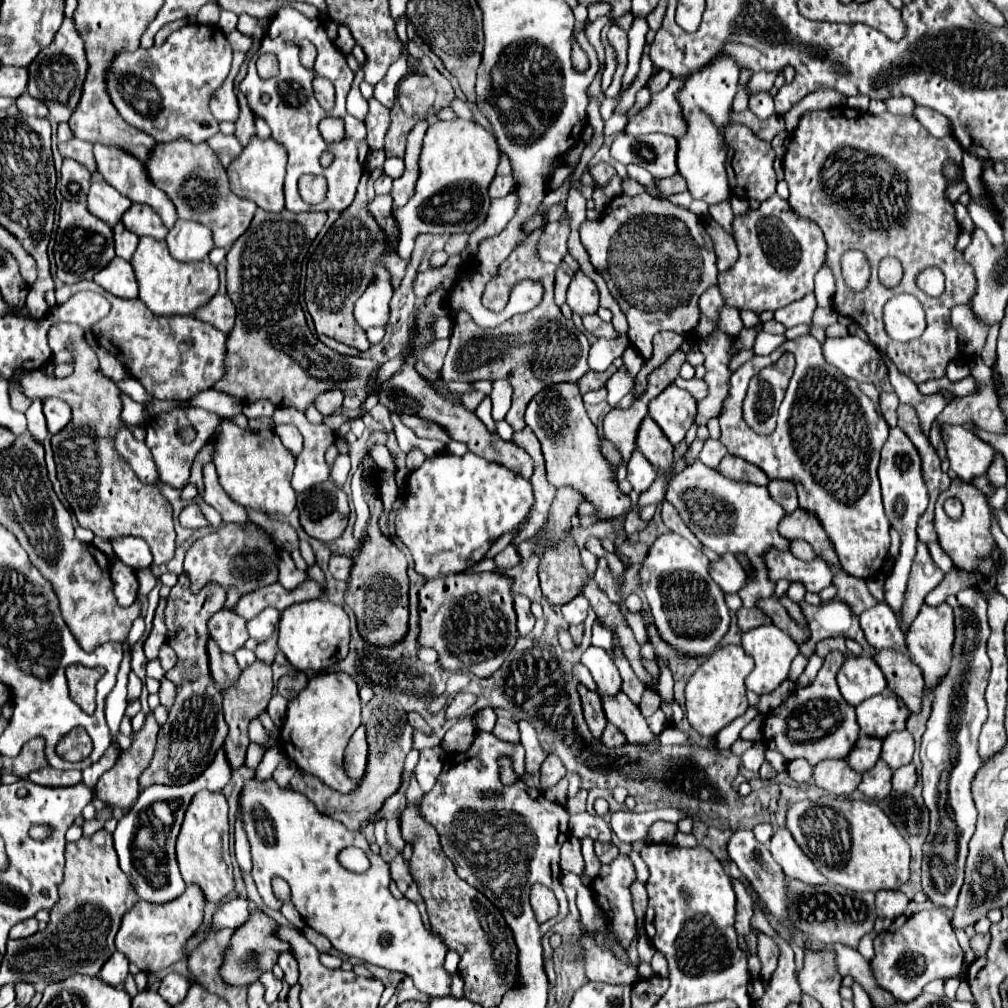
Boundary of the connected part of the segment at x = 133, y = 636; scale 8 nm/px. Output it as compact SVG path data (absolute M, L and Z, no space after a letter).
M143 617L137 618L128 634L128 642L130 644L130 651L132 653L134 644L142 637L145 631L145 623Z

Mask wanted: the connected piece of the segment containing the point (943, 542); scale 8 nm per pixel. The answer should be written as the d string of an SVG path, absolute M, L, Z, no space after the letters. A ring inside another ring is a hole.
M954 478L950 488L944 490L936 502L936 516L934 516L934 524L936 524L936 534L938 534L938 544L942 546L942 550L952 558L954 566L960 568L960 570L966 570L966 572L974 572L976 566L978 566L978 560L992 560L992 552L996 550L996 540L992 538L992 532L990 532L990 526L992 526L992 520L990 520L990 508L984 500L984 496L972 488L968 482L960 480L960 478ZM946 498L958 498L964 506L964 512L960 518L948 518L946 512L944 512L944 502Z

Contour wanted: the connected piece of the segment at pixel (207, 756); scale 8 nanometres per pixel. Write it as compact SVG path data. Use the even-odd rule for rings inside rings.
M180 574L178 584L172 588L166 606L166 626L168 626L168 646L178 654L178 662L166 672L166 678L178 684L176 702L168 714L168 722L158 734L158 744L150 766L144 770L146 782L142 778L140 790L150 784L188 784L198 778L206 766L210 766L216 752L222 748L228 734L228 726L222 716L222 696L208 668L208 618L218 612L226 602L226 590L216 584L204 586L198 594L190 592L188 576Z

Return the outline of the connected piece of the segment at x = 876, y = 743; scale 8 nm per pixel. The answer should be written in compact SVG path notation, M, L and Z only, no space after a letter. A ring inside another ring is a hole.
M862 734L852 752L848 754L848 764L858 770L858 772L864 772L864 770L870 770L878 758L880 758L880 748L882 748L882 740L880 738L868 738L866 734Z

